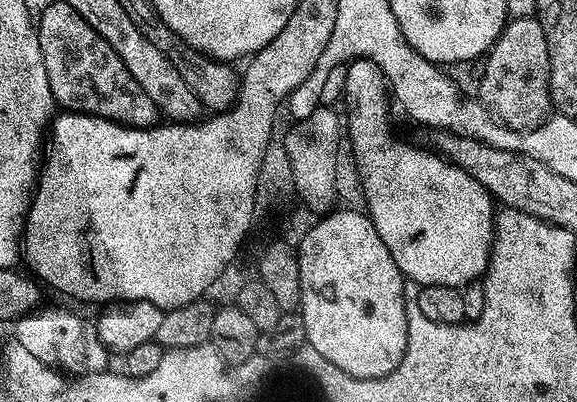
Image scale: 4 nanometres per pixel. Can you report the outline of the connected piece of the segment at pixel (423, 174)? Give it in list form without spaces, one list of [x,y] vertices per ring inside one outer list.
[[[365,57],[348,62],[347,83],[343,105],[349,108],[347,141],[353,144],[353,157],[361,172],[361,189],[365,192],[365,205],[373,220],[379,239],[391,251],[391,259],[399,267],[401,276],[423,285],[456,285],[464,287],[476,282],[488,270],[491,246],[495,240],[495,201],[488,190],[480,185],[465,169],[452,165],[436,152],[416,149],[405,141],[396,141],[389,130],[389,105],[385,74],[373,61]]]

